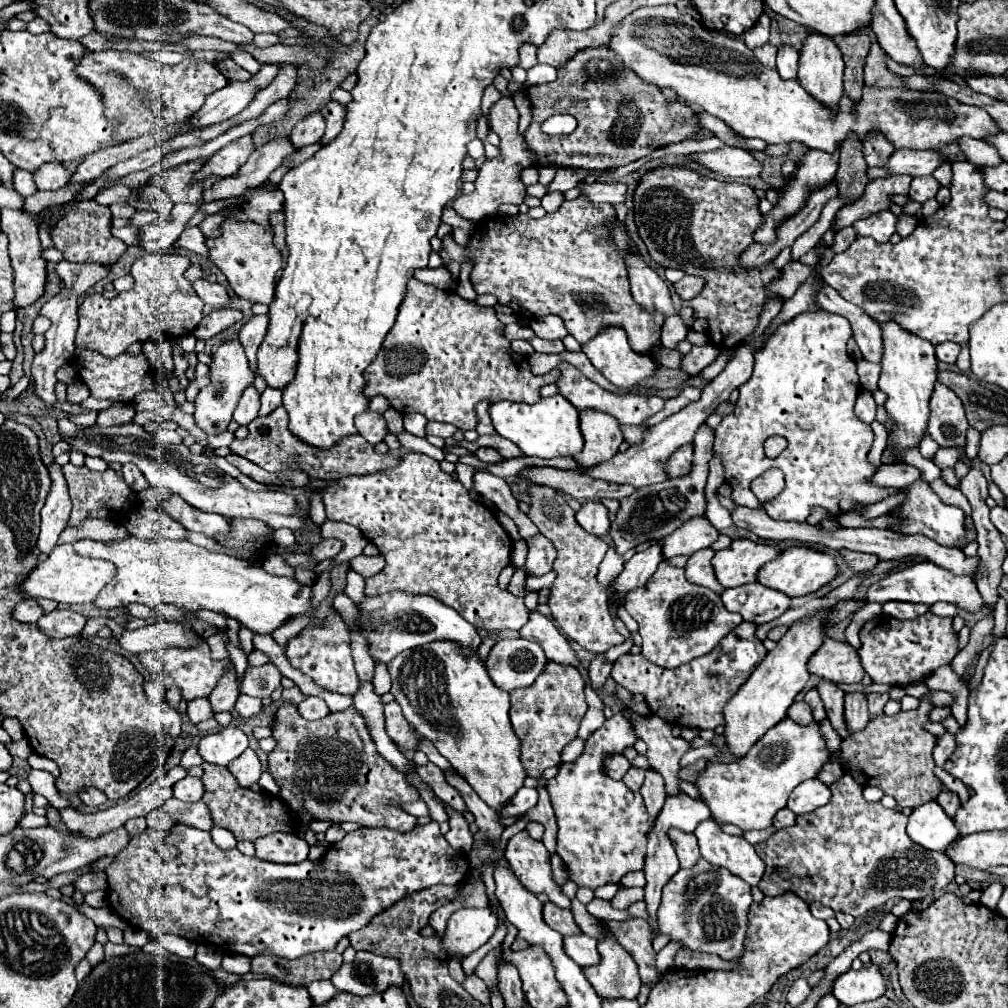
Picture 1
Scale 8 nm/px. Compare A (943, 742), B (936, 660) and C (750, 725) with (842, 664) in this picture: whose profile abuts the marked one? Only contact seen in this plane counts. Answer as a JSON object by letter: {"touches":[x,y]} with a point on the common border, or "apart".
{"A":"apart","B":{"touches":[861,662]},"C":{"touches":[813,654]}}

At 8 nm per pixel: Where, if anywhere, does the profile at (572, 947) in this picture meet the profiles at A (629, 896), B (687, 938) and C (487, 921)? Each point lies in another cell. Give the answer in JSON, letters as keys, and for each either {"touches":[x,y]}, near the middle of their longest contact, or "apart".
{"A":"apart","B":"apart","C":"apart"}

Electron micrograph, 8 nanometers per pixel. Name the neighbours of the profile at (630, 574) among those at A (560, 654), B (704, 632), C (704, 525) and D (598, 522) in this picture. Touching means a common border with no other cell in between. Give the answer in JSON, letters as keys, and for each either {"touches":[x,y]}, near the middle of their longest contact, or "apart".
{"A":"apart","B":{"touches":[642,584]},"C":{"touches":[662,552]},"D":"apart"}

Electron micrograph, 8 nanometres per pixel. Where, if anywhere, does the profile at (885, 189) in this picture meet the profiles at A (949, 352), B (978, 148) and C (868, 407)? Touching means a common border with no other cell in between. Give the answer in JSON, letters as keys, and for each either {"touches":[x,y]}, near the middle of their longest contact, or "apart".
{"A":"apart","B":"apart","C":"apart"}

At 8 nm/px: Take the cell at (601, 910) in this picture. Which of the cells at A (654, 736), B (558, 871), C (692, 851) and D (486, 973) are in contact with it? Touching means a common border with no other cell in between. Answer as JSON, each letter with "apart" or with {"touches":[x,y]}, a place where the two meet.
{"A":"apart","B":"apart","C":"apart","D":"apart"}

